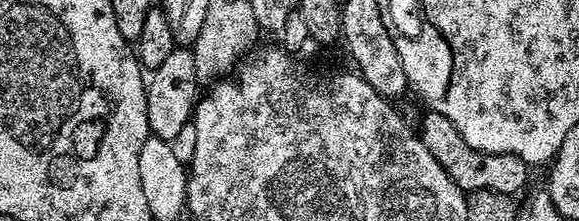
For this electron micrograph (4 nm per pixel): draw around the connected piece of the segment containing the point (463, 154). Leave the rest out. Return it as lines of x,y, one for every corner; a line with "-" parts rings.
424,112
423,122
417,125
417,132
420,139
429,147
429,155
433,155
445,167
445,171
464,191
472,189
488,189
489,191
501,191
512,195
519,195
519,192
527,185
527,172
529,166
526,161
522,161
517,155
497,155
496,153
486,153
477,151
461,139
461,131
445,119
445,115

